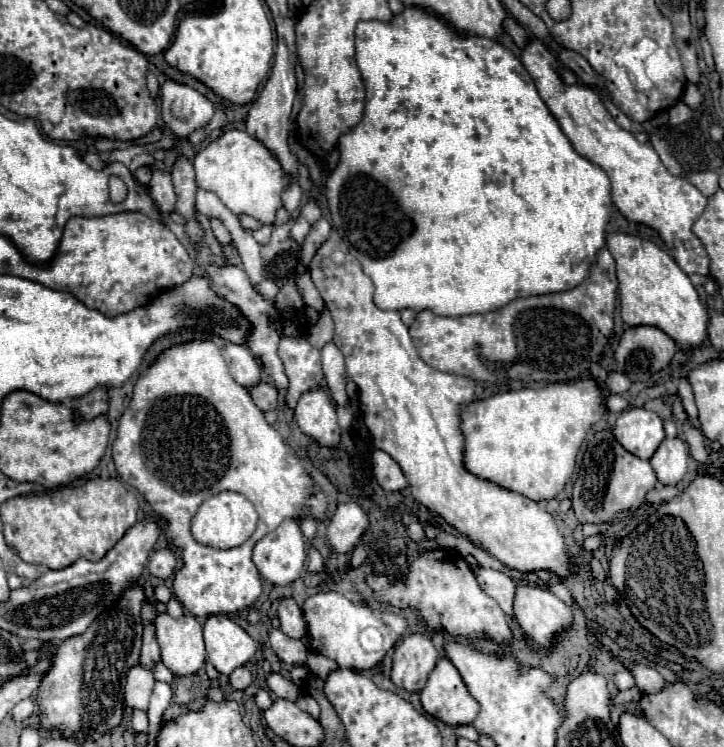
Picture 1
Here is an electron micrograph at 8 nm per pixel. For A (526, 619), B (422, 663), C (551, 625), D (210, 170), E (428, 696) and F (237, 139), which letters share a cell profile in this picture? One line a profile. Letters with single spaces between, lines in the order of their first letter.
A C
B
D F
E

